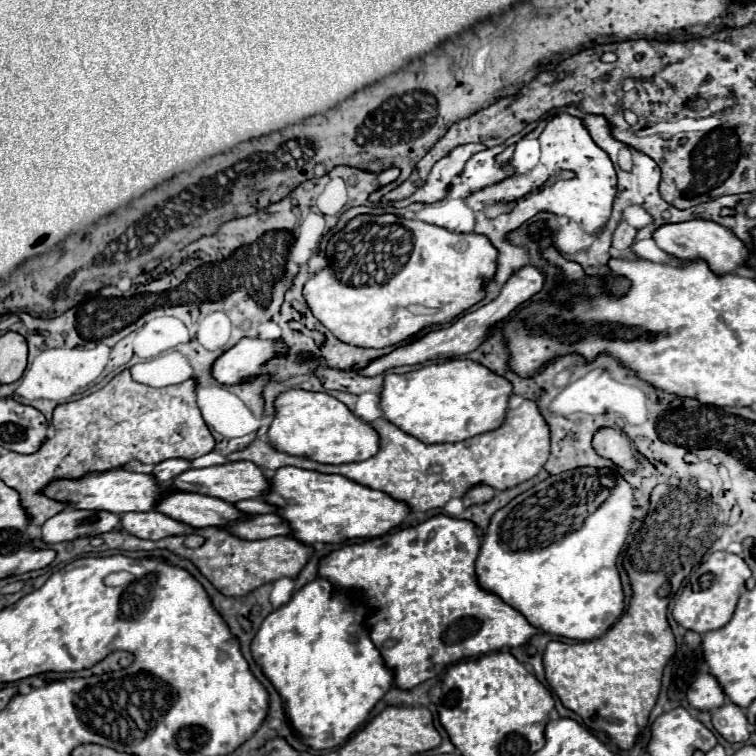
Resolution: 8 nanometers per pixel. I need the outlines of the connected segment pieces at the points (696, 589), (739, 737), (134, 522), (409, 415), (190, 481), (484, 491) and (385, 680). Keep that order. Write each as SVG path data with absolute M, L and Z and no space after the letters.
M725 551L713 553L707 561L703 561L691 571L689 583L681 591L679 599L675 601L673 619L681 627L691 629L695 633L707 633L711 629L721 629L723 625L727 625L727 621L731 621L731 613L735 613L737 599L743 593L745 581L749 577L751 577L751 569L739 555L725 553Z
M725 703L719 709L713 709L711 723L713 723L715 731L729 743L747 743L749 741L745 711L741 707L737 707L735 703Z
M159 511L125 513L121 515L121 529L139 539L151 539L151 541L193 533L189 525L183 525L181 521L175 521L173 517L167 517L165 513Z
M449 359L405 375L387 375L381 409L385 419L423 443L453 443L503 425L511 395L511 381L483 369L479 361Z
M235 461L235 463L225 463L217 467L205 467L205 469L189 469L181 473L179 477L173 479L173 485L179 491L191 491L191 493L201 493L201 495L211 495L229 503L237 503L243 499L255 499L267 493L271 489L269 477L259 469L257 465L251 465L251 461Z
M479 485L479 487L473 487L473 489L463 497L463 505L465 505L465 507L481 505L481 503L491 501L491 497L495 497L495 489L489 487L489 485Z
M315 579L299 589L289 603L265 617L259 633L251 641L251 653L263 675L273 683L285 705L285 715L299 735L301 743L315 751L333 749L347 741L347 737L367 719L373 705L391 689L393 675L385 667L377 647L371 643L363 627L367 609L345 593L333 593L327 579Z

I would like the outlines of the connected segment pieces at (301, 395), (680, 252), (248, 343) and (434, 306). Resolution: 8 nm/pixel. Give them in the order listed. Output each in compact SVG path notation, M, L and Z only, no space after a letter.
M289 389L275 401L277 415L269 427L271 443L289 455L301 455L319 463L353 463L365 461L379 453L379 433L369 423L359 419L345 403L329 393L311 393Z
M691 219L685 223L677 225L663 225L653 233L653 241L669 255L675 255L683 261L705 261L709 269L717 275L727 275L735 273L735 269L743 267L749 259L749 249L745 247L735 233L731 233L727 227L713 223L713 221L703 221L703 219Z
M241 339L235 347L225 351L213 365L213 377L223 385L239 385L247 377L263 375L263 367L273 357L285 357L287 345L277 339Z
M359 215L339 233L333 233L329 267L315 273L303 289L313 315L343 343L357 347L395 347L411 341L427 327L451 325L455 317L483 301L487 281L497 273L499 251L487 237L477 233L451 233L419 219L397 219L391 225L373 223L373 215Z

